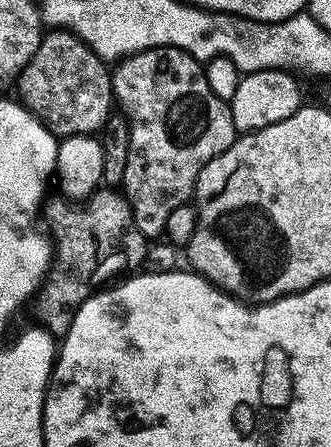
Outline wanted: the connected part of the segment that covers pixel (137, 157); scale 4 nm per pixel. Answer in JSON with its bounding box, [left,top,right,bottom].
[111,48,238,238]

